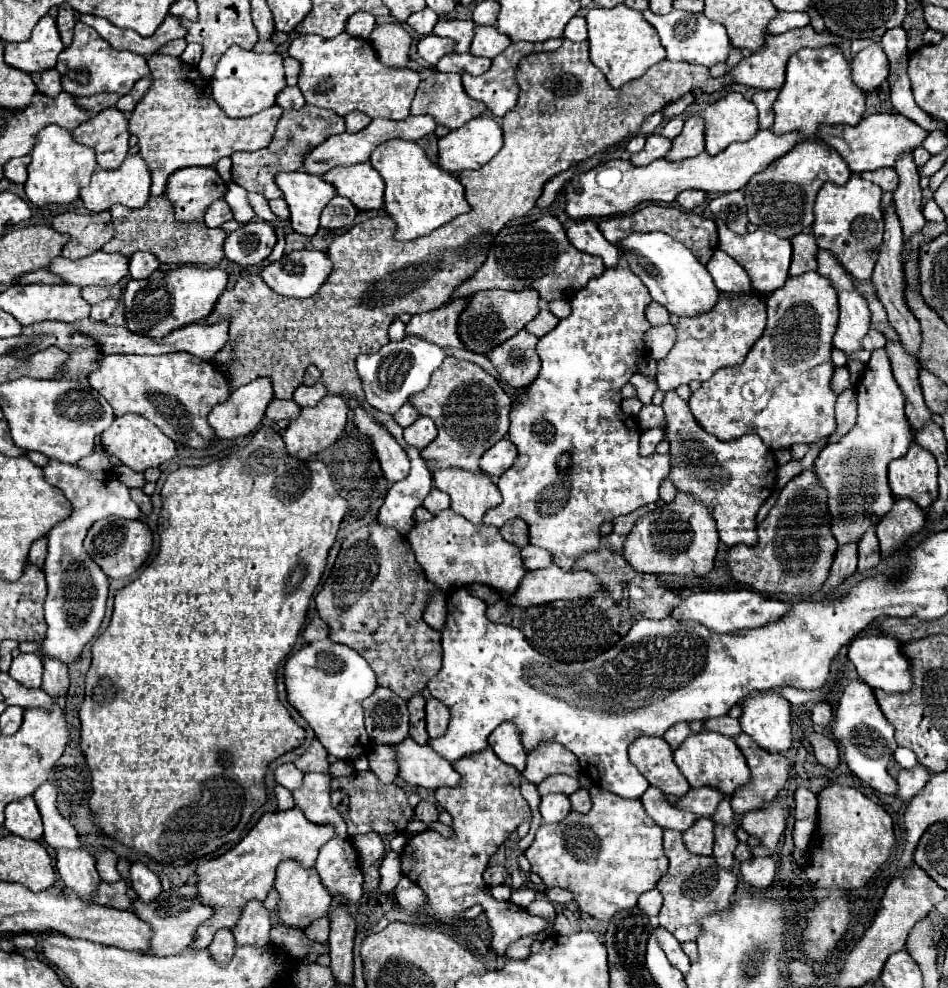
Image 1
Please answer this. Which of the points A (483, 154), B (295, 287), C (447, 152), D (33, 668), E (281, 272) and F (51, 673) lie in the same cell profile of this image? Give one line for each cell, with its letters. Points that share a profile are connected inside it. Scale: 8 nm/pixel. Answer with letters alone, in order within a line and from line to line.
A C
B E
D
F

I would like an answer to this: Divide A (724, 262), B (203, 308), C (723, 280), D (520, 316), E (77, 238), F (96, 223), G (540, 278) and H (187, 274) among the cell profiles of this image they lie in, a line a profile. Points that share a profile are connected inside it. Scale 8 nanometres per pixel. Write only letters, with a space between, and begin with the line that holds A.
A C
B H
D
E F
G

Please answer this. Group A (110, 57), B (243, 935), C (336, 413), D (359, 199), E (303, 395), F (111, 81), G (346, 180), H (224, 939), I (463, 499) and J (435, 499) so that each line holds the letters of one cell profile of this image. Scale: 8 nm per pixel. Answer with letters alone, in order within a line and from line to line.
A F
B
C
D G
E
H
I
J

